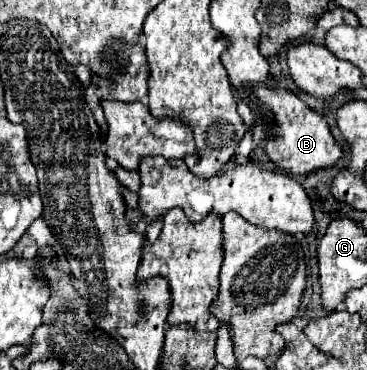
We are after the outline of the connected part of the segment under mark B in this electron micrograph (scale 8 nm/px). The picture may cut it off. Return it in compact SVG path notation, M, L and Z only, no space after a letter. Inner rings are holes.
M268 86L258 88L252 94L264 102L264 108L276 120L276 138L266 144L266 154L278 166L278 170L284 170L292 176L302 176L320 168L332 168L344 156L342 146L334 140L328 128L328 122L316 110L306 106L296 94Z

